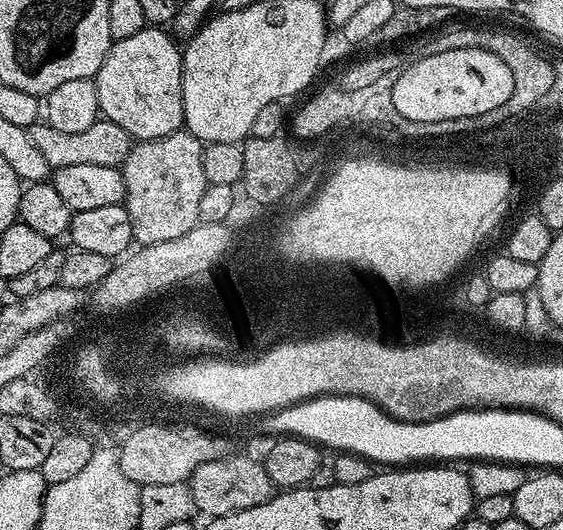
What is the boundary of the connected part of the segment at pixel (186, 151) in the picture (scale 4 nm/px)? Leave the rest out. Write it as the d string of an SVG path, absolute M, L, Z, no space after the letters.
M182 128L171 136L163 136L146 142L138 141L130 150L125 165L120 167L125 181L125 211L131 216L133 237L141 246L159 244L163 240L175 240L183 232L191 232L201 222L199 204L203 201L206 186L209 185L203 170L205 146L194 134Z

